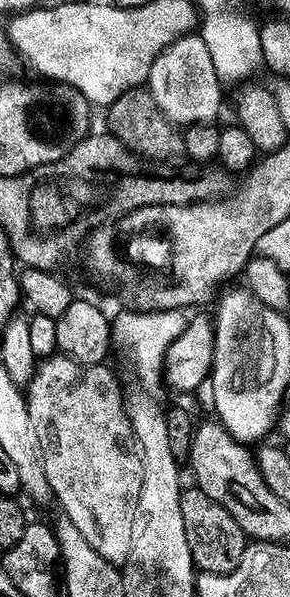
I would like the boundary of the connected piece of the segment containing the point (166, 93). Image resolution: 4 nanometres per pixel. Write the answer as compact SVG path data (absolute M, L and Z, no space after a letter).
M198 32L183 35L160 52L157 60L153 60L151 75L147 77L145 86L151 91L153 100L157 100L157 106L161 108L163 115L180 128L196 126L198 122L214 123L219 109L223 106L224 87L217 76L217 68L213 68L213 59L209 56L209 48L205 48L205 40Z

